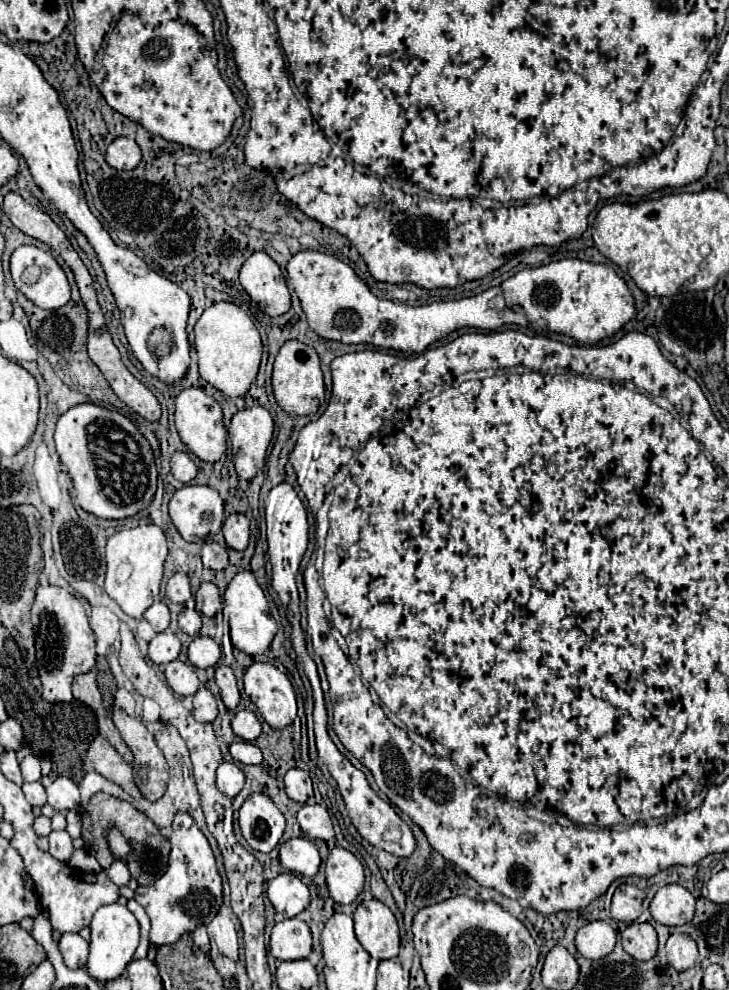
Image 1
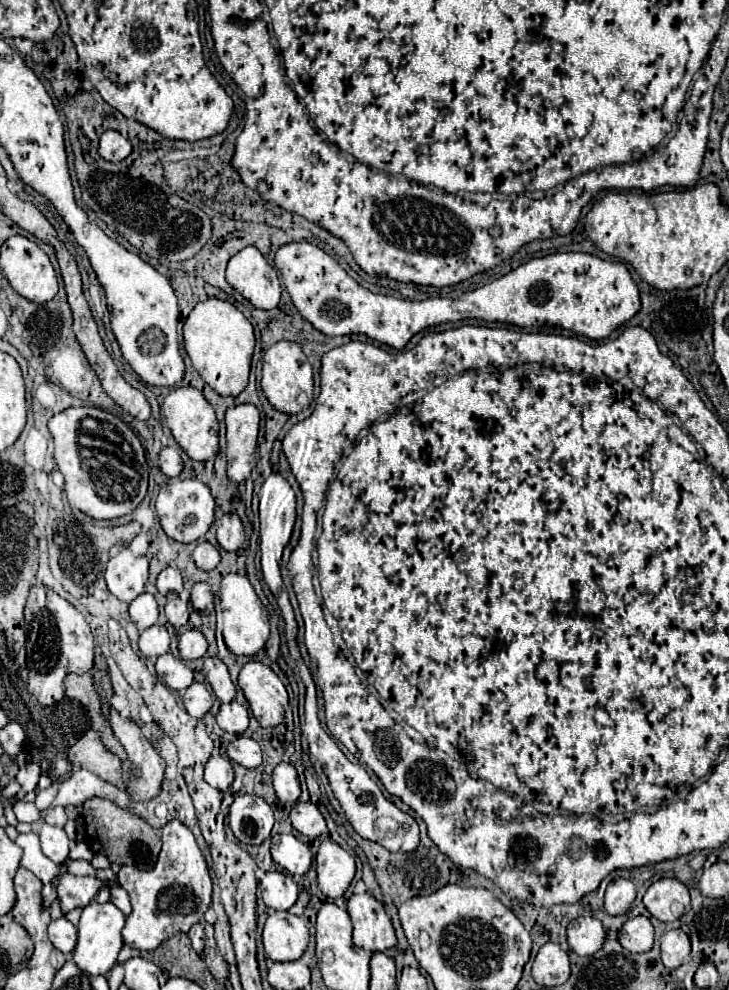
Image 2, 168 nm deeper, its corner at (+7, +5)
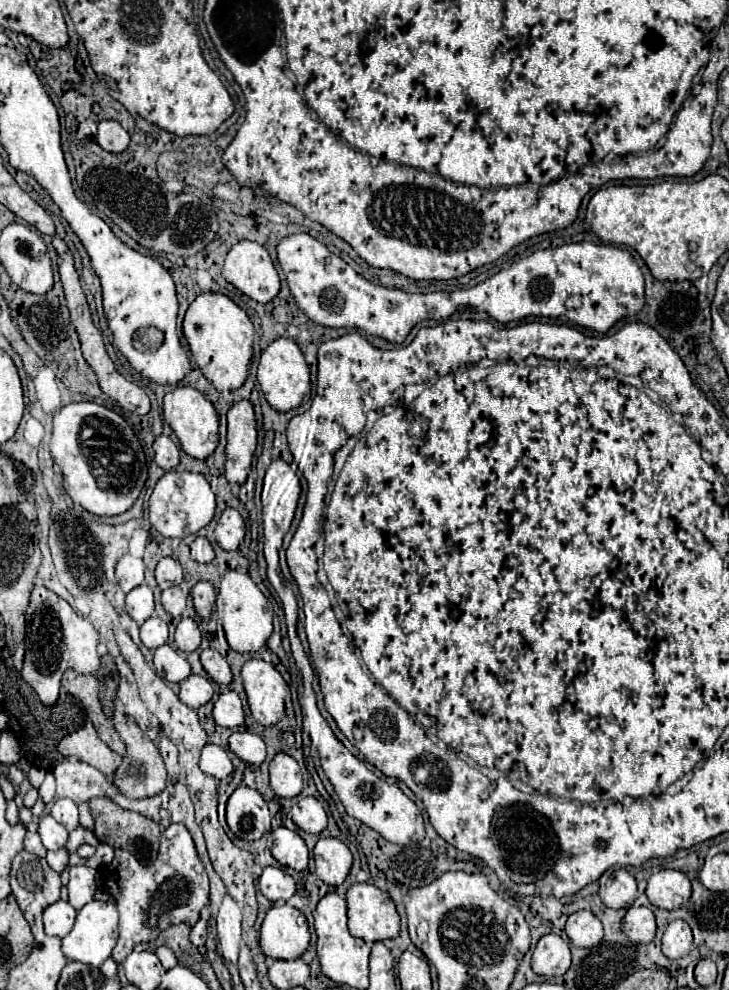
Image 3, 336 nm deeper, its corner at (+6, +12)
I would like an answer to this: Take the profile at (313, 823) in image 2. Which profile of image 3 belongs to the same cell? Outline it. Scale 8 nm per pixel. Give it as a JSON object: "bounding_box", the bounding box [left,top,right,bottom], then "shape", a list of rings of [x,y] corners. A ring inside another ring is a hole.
{"bounding_box":[291,796,327,834],"shape":[[[313,796],[295,800],[291,806],[291,818],[301,830],[309,834],[321,834],[327,828],[327,814]]]}

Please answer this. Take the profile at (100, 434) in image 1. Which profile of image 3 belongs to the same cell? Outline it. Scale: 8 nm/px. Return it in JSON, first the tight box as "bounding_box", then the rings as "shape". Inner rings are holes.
{"bounding_box":[51,402,147,516],"shape":[[[75,402],[55,412],[51,456],[63,472],[71,500],[97,516],[129,510],[147,480],[145,454],[131,426],[123,416],[95,402]]]}

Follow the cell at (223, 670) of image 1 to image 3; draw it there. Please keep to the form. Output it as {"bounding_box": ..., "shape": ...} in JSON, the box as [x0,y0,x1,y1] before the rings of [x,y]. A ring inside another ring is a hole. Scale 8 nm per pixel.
{"bounding_box":[201,650,231,686],"shape":[[[203,650],[201,652],[201,664],[205,668],[205,672],[209,674],[209,678],[213,682],[217,682],[219,686],[227,686],[231,682],[231,668],[227,664],[227,660],[217,652],[217,650]]]}

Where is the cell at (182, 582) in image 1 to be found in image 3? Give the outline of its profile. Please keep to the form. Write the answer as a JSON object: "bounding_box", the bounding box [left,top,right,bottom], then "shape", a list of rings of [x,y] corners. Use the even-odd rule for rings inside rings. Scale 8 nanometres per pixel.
{"bounding_box":[155,558,183,590],"shape":[[[173,558],[159,560],[159,564],[155,568],[155,580],[157,580],[161,590],[165,590],[169,586],[175,586],[175,584],[181,584],[181,580],[183,580],[181,564],[177,560],[173,560]]]}

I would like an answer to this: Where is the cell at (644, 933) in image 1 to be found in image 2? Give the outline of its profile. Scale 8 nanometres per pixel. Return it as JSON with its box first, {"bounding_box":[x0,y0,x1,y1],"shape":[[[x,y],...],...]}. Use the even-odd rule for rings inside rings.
{"bounding_box":[618,917,654,953],"shape":[[[632,917],[624,923],[618,941],[622,947],[626,947],[630,953],[644,953],[652,949],[654,943],[654,927],[648,917]]]}

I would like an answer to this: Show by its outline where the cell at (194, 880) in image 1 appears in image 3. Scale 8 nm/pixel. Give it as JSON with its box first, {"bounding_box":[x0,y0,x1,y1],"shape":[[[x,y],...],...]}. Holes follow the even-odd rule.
{"bounding_box":[101,824,209,964],"shape":[[[171,824],[169,828],[165,828],[165,832],[161,834],[159,856],[157,856],[157,860],[151,866],[141,866],[135,860],[135,856],[131,856],[131,852],[117,848],[113,862],[101,868],[101,878],[103,878],[105,890],[111,896],[111,902],[119,910],[119,940],[117,940],[117,946],[113,948],[113,958],[119,964],[123,964],[123,960],[131,954],[131,950],[133,950],[135,944],[155,940],[157,934],[161,930],[169,928],[171,924],[185,922],[185,924],[193,926],[199,920],[201,908],[209,902],[209,880],[207,880],[207,872],[203,868],[203,862],[197,856],[193,838],[191,838],[189,830],[183,824]]]}

